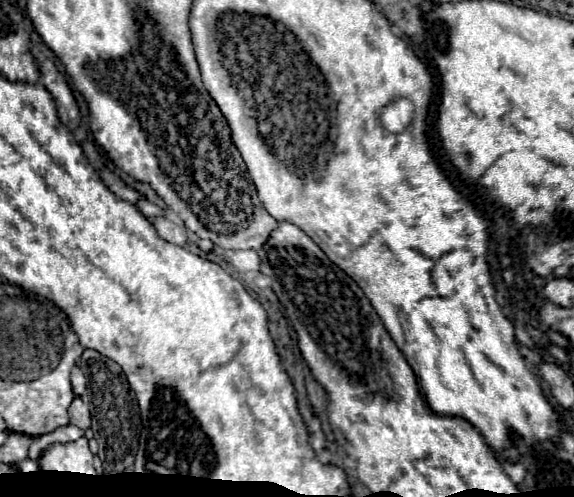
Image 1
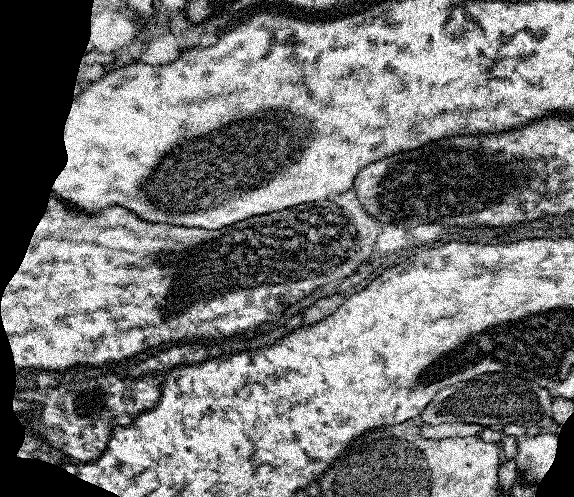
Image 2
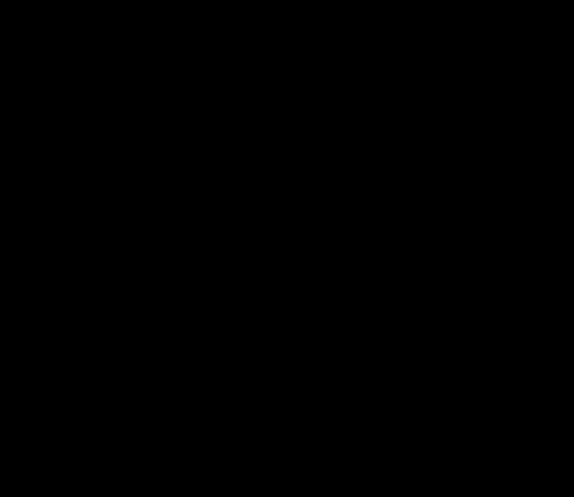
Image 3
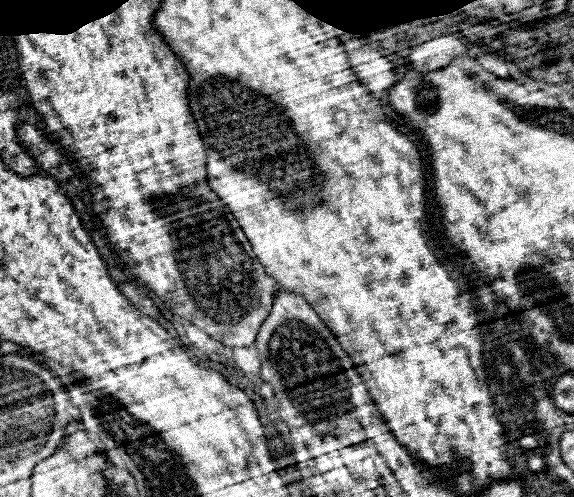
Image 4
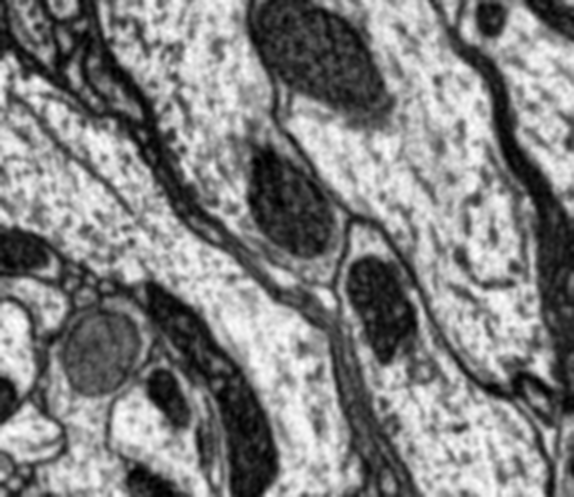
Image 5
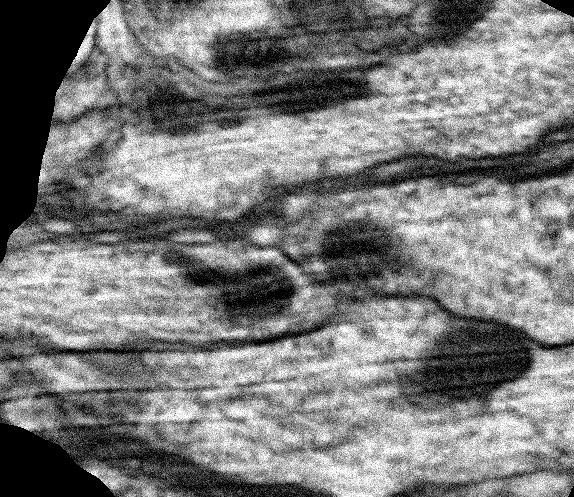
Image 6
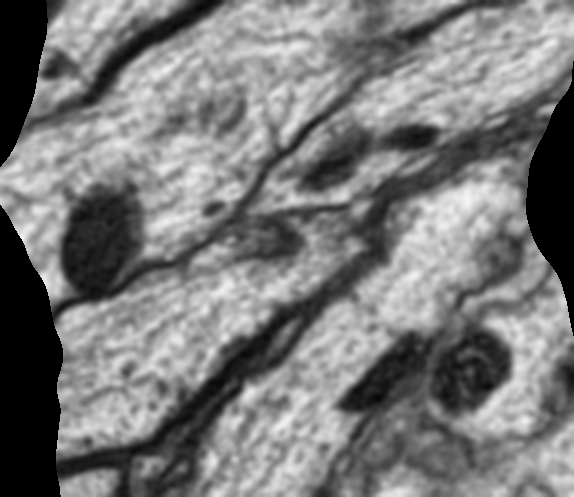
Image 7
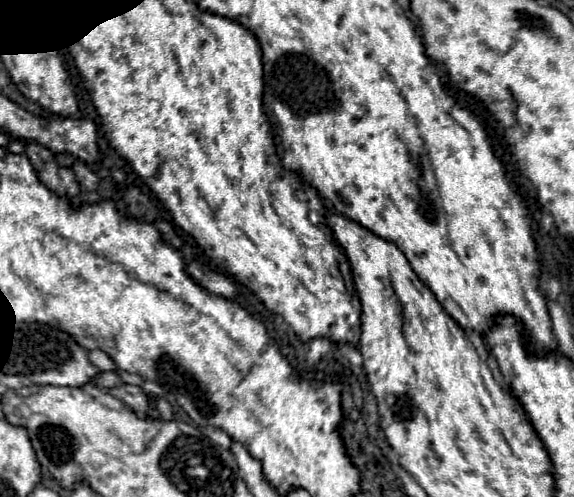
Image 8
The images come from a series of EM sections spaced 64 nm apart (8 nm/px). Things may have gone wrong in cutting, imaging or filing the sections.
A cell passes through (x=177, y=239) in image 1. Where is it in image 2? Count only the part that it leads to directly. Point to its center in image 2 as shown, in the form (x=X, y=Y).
(x=323, y=308)

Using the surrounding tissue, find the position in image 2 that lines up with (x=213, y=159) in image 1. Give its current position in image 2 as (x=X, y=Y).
(x=279, y=234)

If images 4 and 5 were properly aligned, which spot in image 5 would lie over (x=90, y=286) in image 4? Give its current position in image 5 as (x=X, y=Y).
(x=162, y=221)

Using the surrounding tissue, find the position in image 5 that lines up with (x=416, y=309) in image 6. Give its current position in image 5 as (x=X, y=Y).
(x=296, y=126)

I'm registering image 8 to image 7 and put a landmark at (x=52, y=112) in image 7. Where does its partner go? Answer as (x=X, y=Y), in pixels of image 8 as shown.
(x=435, y=49)

